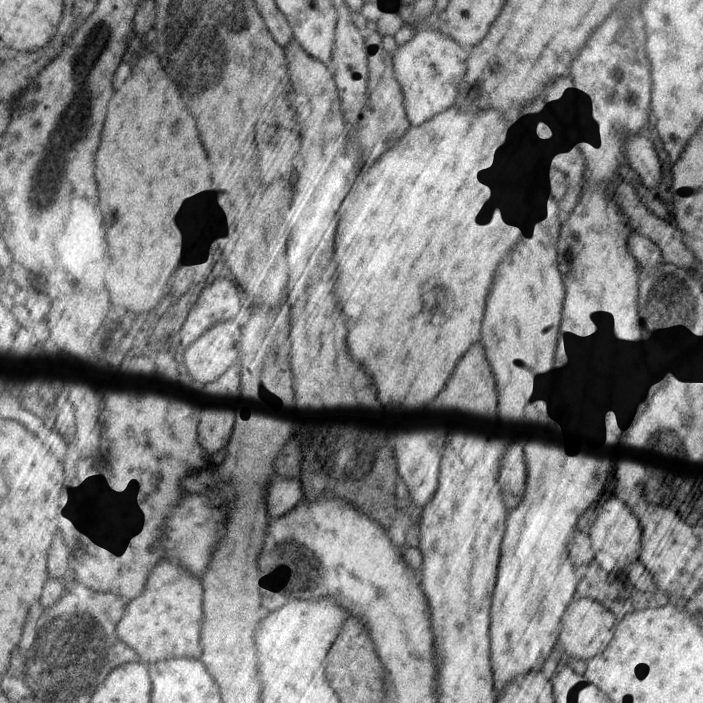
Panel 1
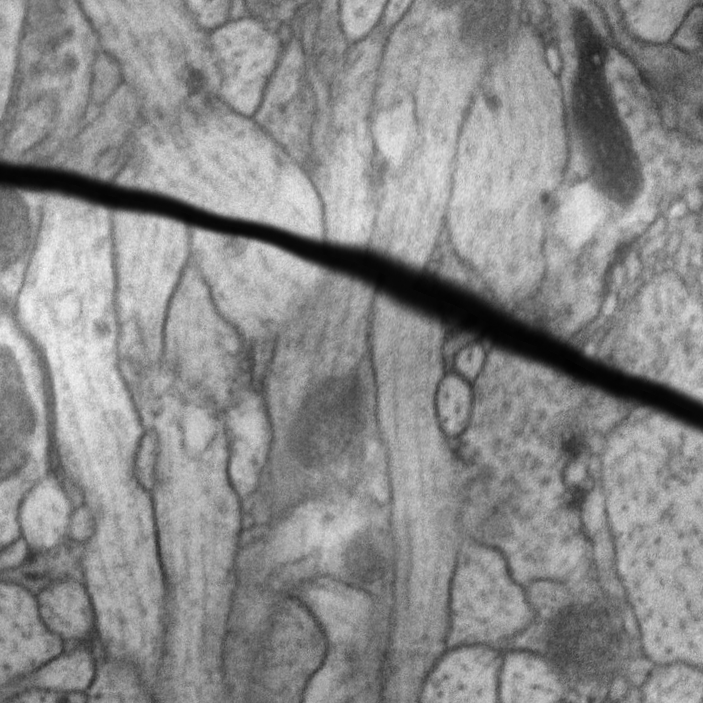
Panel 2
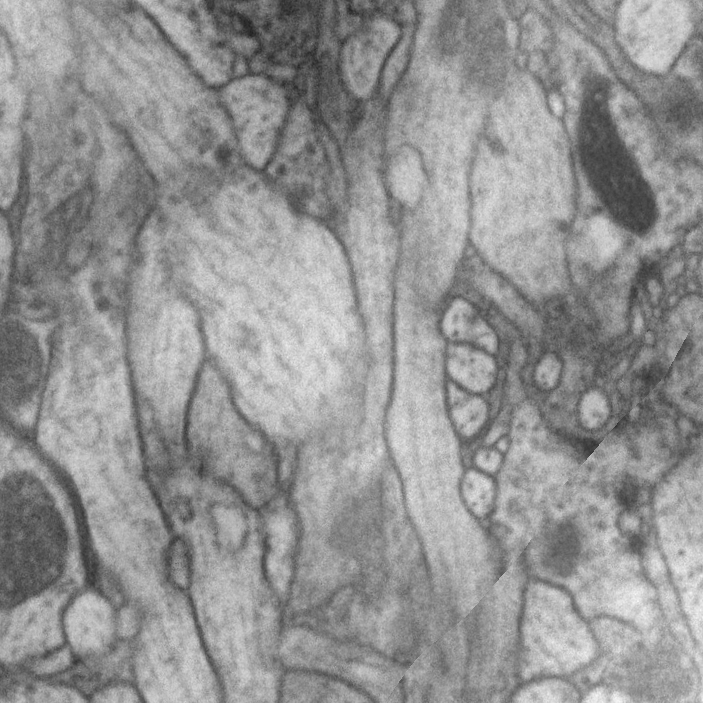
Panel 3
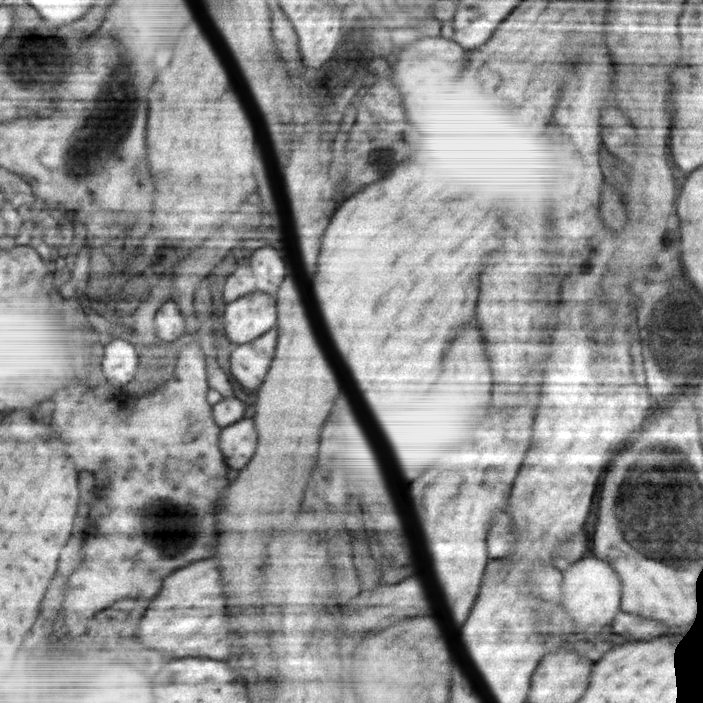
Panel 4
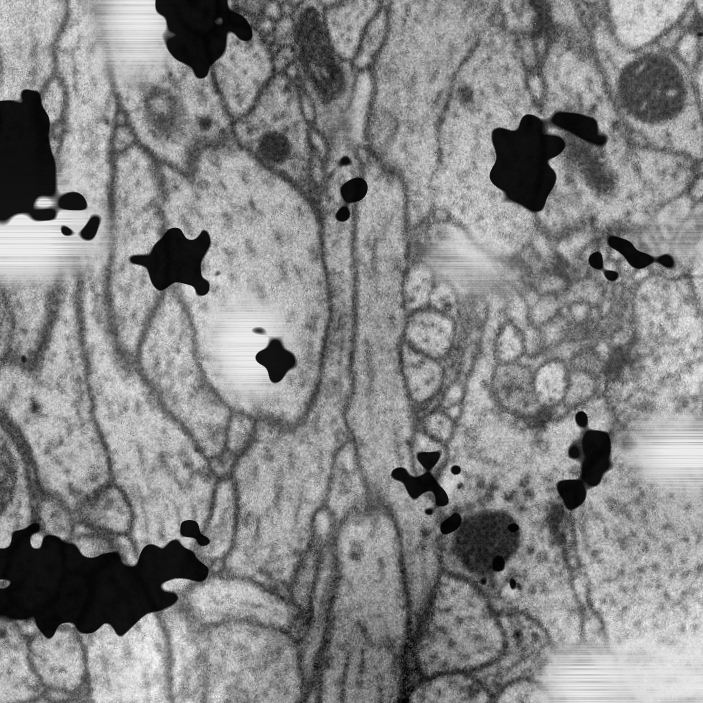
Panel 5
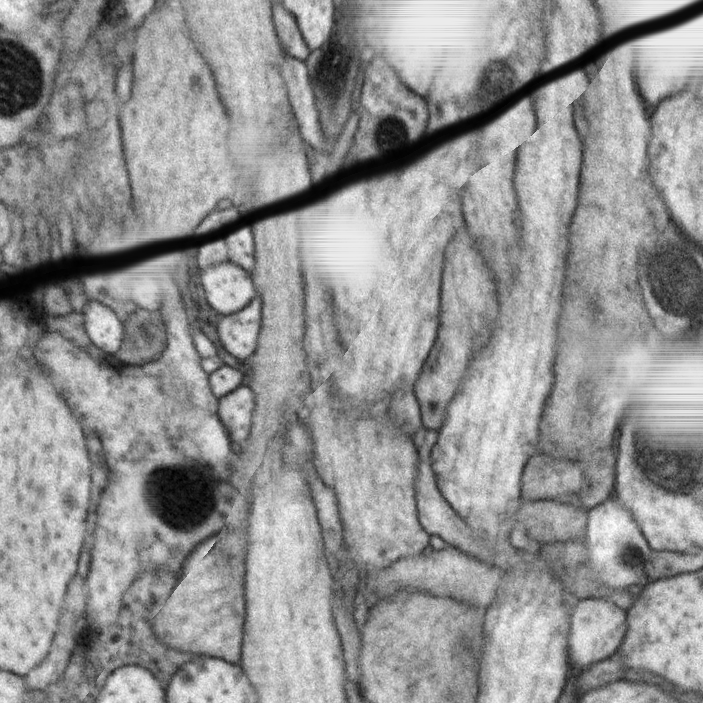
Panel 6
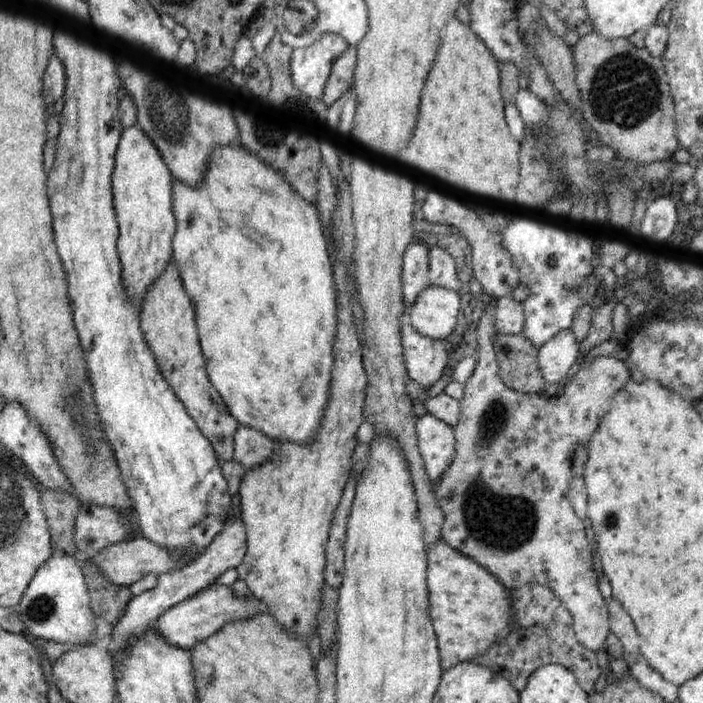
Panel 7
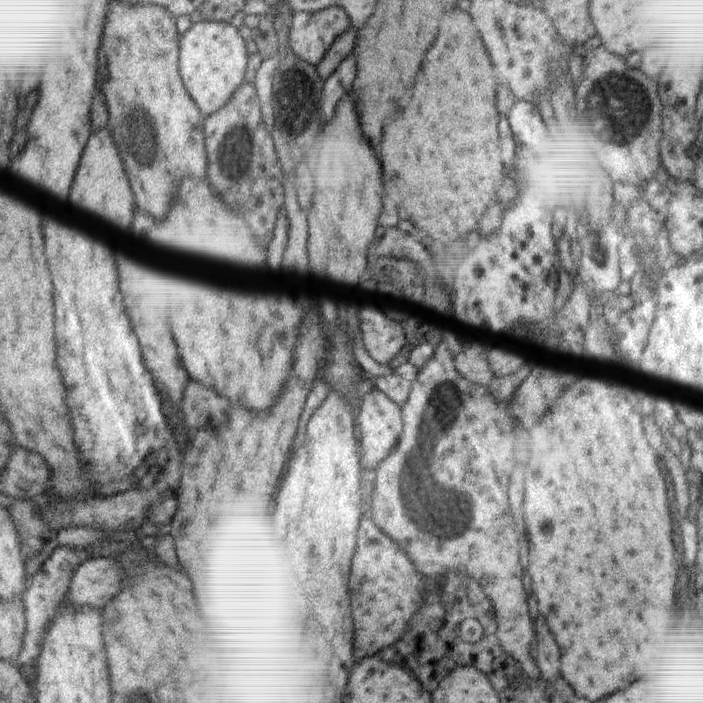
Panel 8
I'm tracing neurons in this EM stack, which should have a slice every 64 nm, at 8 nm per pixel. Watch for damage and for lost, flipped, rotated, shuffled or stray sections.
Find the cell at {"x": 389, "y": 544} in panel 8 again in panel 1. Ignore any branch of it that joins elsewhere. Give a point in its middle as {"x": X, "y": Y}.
{"x": 163, "y": 621}

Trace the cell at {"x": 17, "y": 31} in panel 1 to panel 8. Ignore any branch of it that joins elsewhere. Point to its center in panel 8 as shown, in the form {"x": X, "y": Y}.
{"x": 636, "y": 4}

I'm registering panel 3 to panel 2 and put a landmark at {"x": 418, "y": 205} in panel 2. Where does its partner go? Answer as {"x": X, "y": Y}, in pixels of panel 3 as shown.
{"x": 440, "y": 232}

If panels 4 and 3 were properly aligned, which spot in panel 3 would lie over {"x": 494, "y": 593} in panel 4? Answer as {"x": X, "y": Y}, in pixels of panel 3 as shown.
{"x": 182, "y": 625}

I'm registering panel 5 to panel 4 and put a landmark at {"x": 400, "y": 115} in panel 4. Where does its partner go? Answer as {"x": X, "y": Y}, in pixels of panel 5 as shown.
{"x": 259, "y": 103}

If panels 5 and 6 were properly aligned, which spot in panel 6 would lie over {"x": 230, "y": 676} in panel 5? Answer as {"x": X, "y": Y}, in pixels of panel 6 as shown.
{"x": 426, "y": 651}

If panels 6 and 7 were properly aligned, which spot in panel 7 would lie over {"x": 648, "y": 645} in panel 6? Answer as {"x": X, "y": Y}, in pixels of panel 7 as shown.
{"x": 32, "y": 697}

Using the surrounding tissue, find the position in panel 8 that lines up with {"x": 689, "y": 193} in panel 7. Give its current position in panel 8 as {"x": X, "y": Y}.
{"x": 665, "y": 223}

